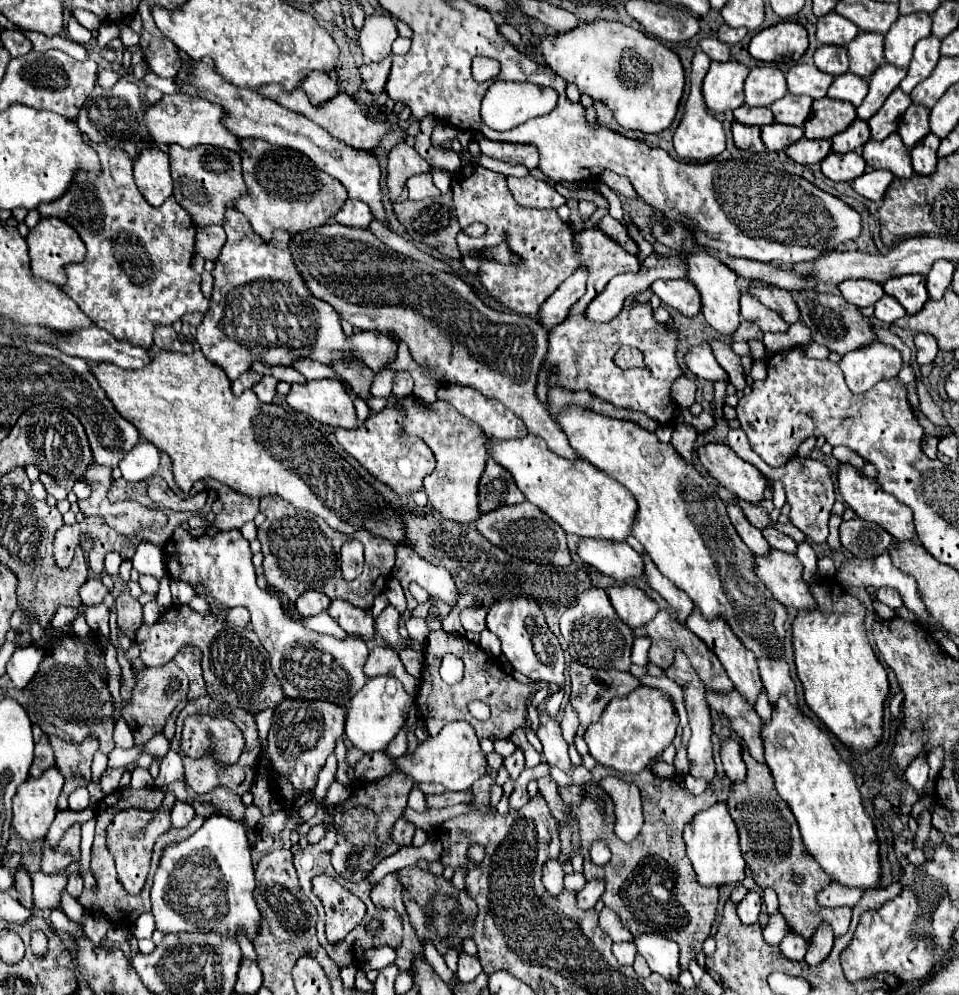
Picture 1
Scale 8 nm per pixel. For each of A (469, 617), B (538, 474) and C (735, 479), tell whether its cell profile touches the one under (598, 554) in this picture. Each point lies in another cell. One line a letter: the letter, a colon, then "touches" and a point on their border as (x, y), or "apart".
A: apart
B: touches (602, 539)
C: apart

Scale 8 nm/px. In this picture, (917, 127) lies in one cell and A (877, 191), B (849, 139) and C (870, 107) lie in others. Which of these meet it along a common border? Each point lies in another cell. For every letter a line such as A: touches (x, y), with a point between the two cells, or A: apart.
A: apart
B: apart
C: apart

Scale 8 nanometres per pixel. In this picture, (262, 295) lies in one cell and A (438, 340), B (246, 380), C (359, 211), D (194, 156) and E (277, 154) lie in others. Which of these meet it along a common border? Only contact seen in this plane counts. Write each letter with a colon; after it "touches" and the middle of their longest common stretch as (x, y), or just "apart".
A: touches (306, 282)
B: touches (240, 374)
C: apart
D: touches (225, 215)
E: touches (258, 233)

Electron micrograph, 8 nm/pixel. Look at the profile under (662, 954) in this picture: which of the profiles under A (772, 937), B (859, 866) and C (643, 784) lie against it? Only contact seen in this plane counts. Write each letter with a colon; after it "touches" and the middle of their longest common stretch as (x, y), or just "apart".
A: apart
B: apart
C: touches (667, 938)

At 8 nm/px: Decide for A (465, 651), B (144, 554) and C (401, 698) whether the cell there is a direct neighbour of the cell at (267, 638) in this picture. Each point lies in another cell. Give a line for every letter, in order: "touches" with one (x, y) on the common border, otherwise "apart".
A: apart
B: touches (163, 557)
C: touches (357, 691)

